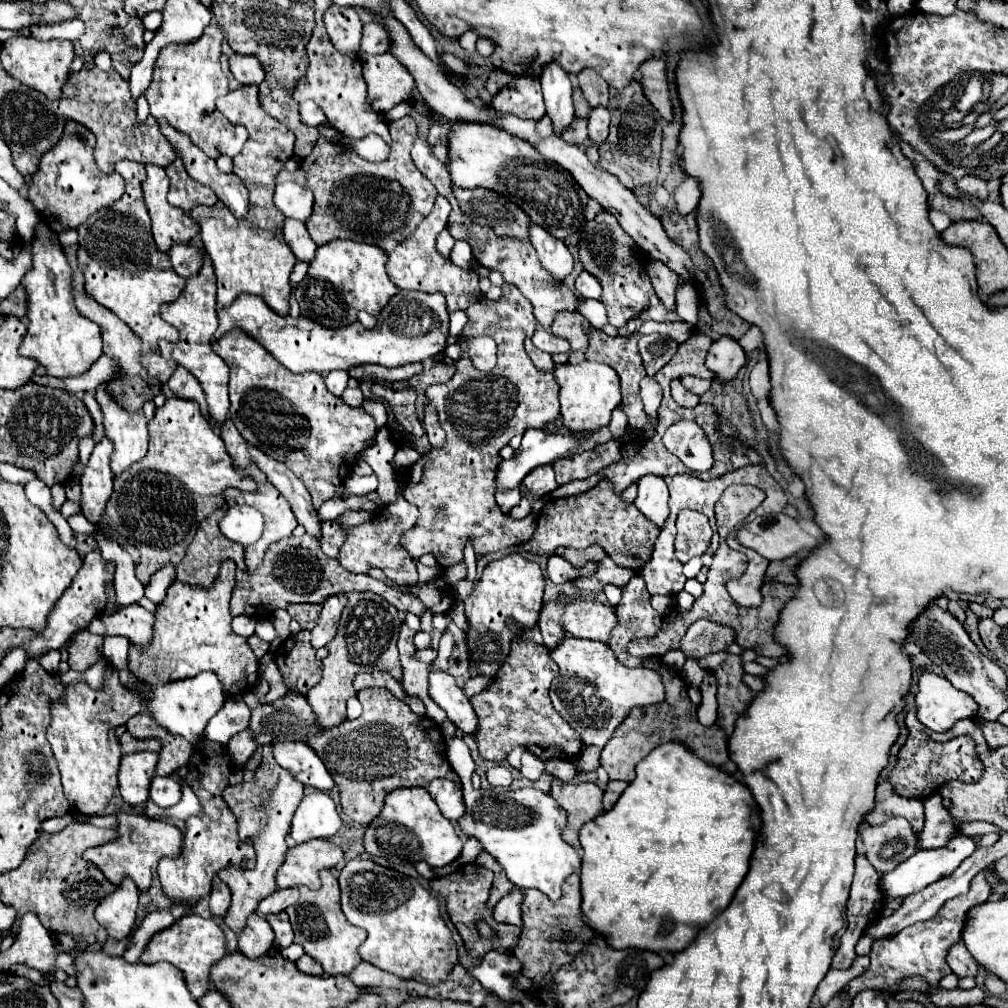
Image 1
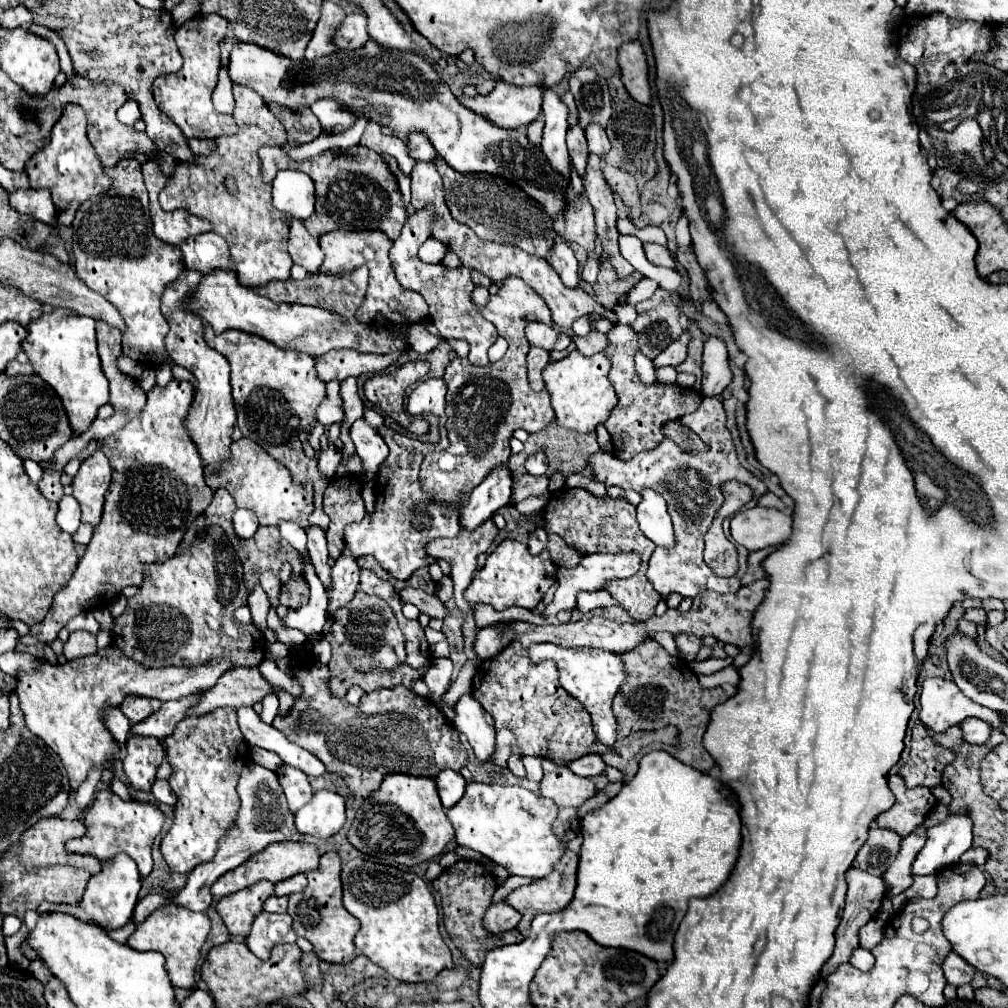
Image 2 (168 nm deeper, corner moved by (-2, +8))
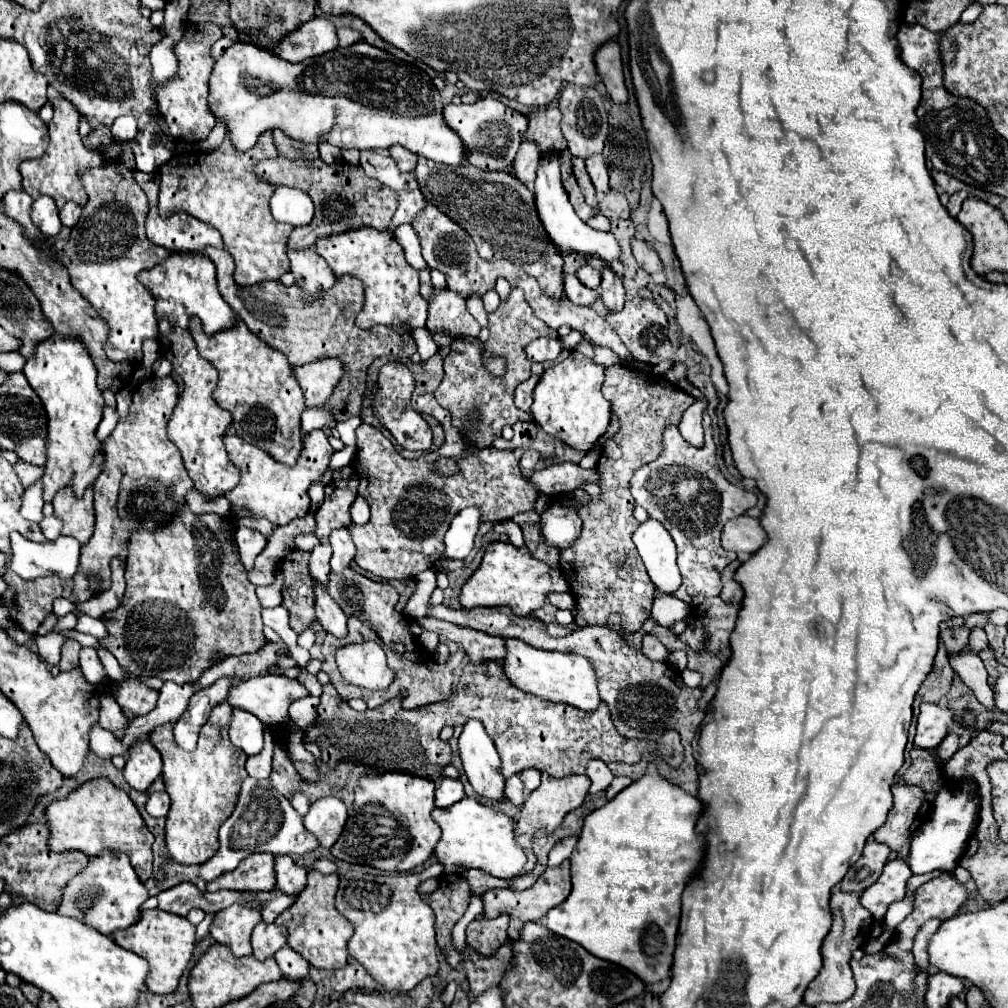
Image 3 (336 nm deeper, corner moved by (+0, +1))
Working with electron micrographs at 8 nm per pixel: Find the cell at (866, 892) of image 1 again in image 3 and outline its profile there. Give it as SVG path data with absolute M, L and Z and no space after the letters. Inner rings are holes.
M840 888L832 894L830 900L832 912L834 912L834 924L832 930L826 936L826 942L822 944L822 958L824 958L824 968L818 974L814 982L810 982L810 988L804 994L804 1004L814 1006L820 1002L844 1002L854 994L854 976L850 968L852 952L860 946L866 944L870 938L870 928L872 928L872 914L866 912L866 908L860 904L860 894L856 892L842 892Z

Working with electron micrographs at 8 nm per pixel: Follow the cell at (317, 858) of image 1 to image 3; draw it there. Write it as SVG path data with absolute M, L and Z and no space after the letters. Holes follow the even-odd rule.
M254 854L240 862L234 872L210 882L208 892L238 890L238 892L266 892L276 888L276 870L272 854Z

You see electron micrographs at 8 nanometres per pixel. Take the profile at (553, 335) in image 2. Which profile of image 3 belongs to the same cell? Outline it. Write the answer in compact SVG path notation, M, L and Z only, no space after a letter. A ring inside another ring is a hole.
M536 338L526 346L526 354L530 360L536 362L548 362L556 360L562 350L562 344L558 338Z

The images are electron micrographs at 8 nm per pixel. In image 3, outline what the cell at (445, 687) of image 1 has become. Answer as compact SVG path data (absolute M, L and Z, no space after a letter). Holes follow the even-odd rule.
M470 718L458 738L458 752L472 788L492 800L504 796L504 776L500 774L500 756L482 722Z

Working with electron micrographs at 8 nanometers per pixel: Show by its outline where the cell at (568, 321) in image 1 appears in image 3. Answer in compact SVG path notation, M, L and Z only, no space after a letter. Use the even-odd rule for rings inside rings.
M594 346L594 362L596 364L602 364L602 366L612 366L612 364L618 364L622 360L614 352L610 352L610 348Z

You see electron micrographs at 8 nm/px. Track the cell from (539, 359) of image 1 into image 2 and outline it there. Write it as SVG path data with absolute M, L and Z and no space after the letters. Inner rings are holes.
M530 347L528 353L528 383L532 387L532 391L542 391L544 389L544 381L542 381L542 369L548 365L548 351L538 349L538 347Z

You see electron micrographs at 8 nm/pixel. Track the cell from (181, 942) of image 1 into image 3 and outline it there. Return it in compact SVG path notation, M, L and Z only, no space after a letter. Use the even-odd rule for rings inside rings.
M146 910L142 918L126 930L112 934L114 942L124 950L130 950L150 964L150 980L146 980L148 990L156 994L170 994L178 988L180 976L184 974L196 946L196 926L190 924L184 916L168 914L162 910Z

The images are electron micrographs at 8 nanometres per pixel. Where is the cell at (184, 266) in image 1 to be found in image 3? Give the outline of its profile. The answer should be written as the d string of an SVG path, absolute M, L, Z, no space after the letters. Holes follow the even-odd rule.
M204 248L202 254L216 264L218 272L218 290L222 298L242 316L242 322L262 338L270 348L282 352L290 364L302 366L308 362L316 362L322 358L340 358L346 362L346 380L338 384L334 396L326 404L334 404L338 408L338 420L348 420L352 416L360 416L362 408L362 394L366 388L366 370L368 366L382 356L394 358L410 358L416 352L416 342L412 334L398 332L386 326L374 326L370 330L362 330L354 324L358 312L364 304L364 286L362 280L354 276L342 276L336 284L318 296L306 296L296 284L284 286L282 282L262 282L250 288L236 286L234 274L234 260L224 248Z

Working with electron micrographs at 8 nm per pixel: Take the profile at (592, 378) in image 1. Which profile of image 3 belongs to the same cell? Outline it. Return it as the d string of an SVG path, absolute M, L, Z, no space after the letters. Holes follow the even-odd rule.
M570 352L564 362L548 368L534 388L532 414L536 424L572 448L588 452L610 426L610 402L602 396L602 382L604 368L600 364L592 362L580 352Z

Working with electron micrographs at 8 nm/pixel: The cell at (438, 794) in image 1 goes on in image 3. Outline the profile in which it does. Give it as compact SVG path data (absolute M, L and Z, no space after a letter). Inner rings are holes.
M440 778L436 784L436 806L448 808L464 798L464 788L460 780L454 778Z

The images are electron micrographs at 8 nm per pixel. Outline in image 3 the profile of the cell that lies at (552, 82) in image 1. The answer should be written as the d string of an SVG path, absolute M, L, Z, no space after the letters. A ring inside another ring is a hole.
M546 152L538 164L538 178L536 178L536 202L538 202L538 216L548 232L548 236L552 236L554 244L558 244L558 248L562 252L578 252L578 254L590 254L590 256L598 256L606 262L620 262L622 250L618 240L612 236L612 232L598 232L592 230L586 222L582 222L578 218L578 214L574 212L566 190L562 186L562 176L560 176L560 154L558 152Z

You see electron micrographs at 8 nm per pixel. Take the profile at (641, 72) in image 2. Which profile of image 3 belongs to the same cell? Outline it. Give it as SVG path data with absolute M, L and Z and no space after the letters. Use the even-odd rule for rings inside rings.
M616 40L606 42L598 50L598 74L606 84L608 94L616 104L628 104L628 88L622 68L622 52Z

